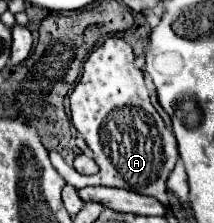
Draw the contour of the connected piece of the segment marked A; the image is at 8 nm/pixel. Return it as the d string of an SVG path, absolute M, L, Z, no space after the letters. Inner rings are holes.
M108 37L84 63L84 73L70 95L70 119L100 167L96 175L60 173L60 177L80 189L86 185L106 185L150 195L168 205L166 179L180 159L176 137L166 129L162 117L150 103L144 73L134 65L132 47L120 37Z

